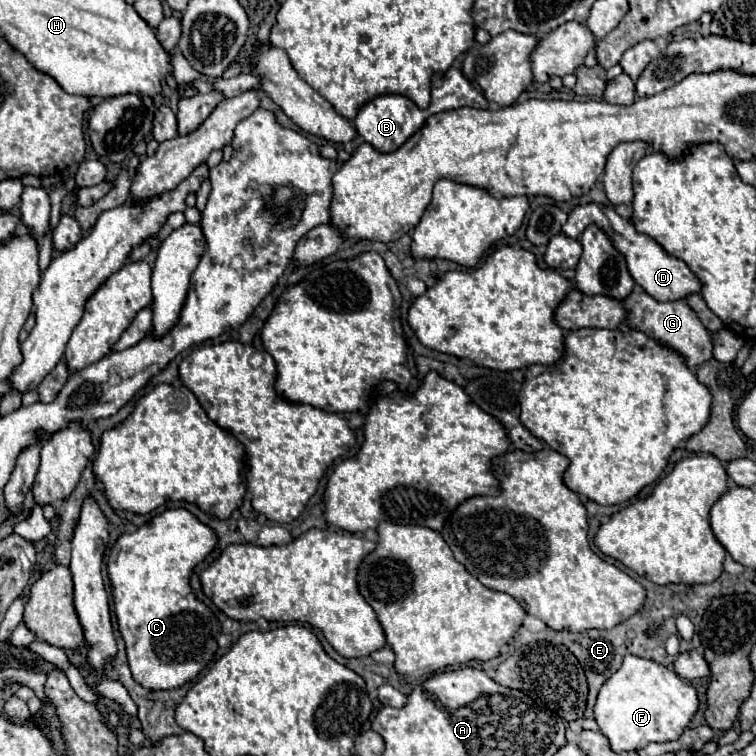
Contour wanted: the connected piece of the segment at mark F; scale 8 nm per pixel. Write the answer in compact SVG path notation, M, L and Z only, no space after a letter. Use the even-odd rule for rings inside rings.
M626 656L622 666L602 684L594 706L594 720L600 726L600 732L608 738L610 748L614 752L628 752L628 750L642 750L650 742L660 744L676 740L684 732L696 710L698 710L698 696L694 686L678 678L670 668L662 664L656 664L640 656Z

